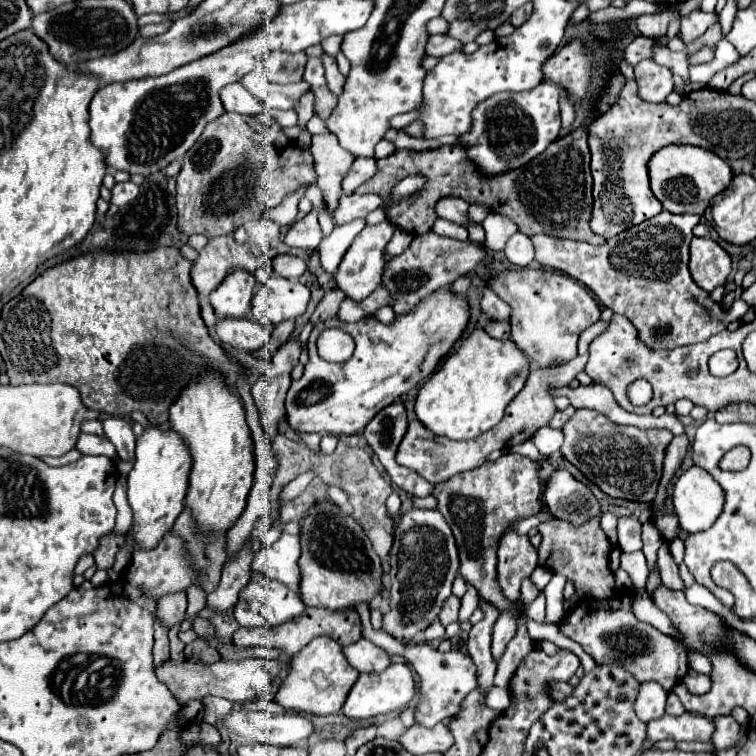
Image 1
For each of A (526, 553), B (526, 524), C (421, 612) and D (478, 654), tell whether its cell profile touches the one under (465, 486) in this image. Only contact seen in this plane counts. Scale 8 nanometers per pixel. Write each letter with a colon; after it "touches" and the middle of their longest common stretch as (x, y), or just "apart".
A: touches (496, 572)
B: touches (521, 518)
C: touches (453, 537)
D: touches (491, 602)

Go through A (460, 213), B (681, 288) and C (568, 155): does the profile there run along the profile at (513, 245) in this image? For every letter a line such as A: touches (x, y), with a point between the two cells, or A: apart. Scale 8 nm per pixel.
A: apart
B: touches (533, 247)
C: touches (525, 233)

